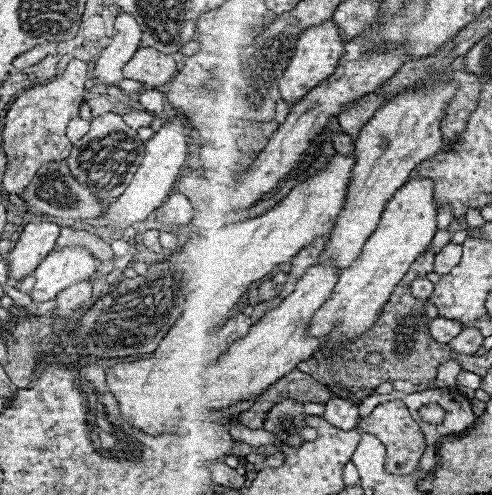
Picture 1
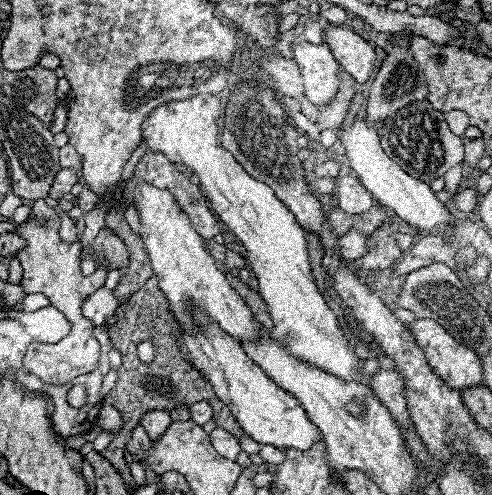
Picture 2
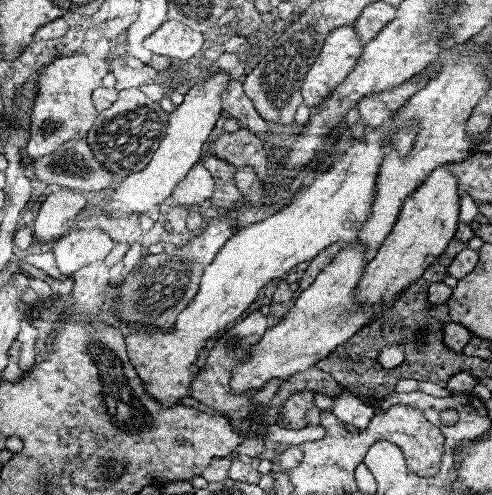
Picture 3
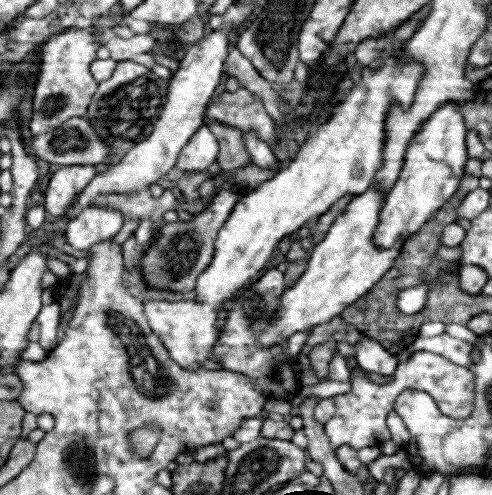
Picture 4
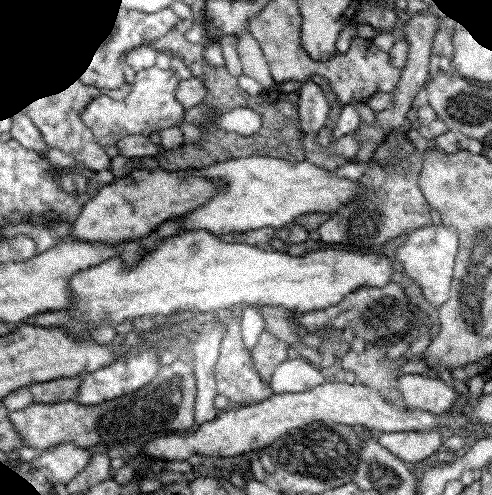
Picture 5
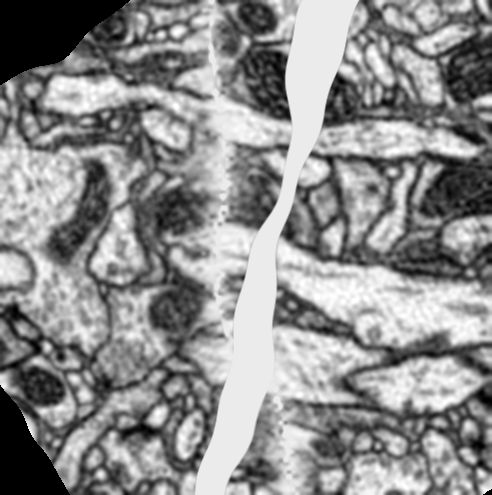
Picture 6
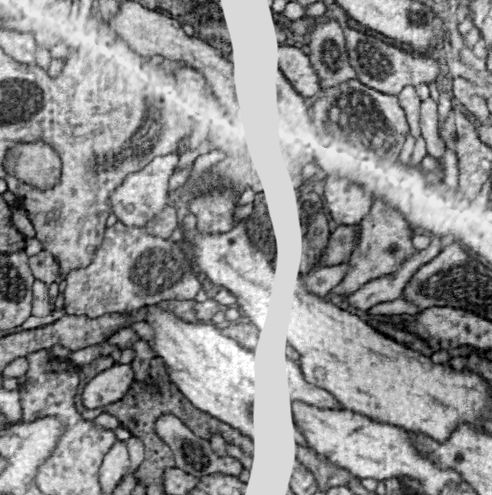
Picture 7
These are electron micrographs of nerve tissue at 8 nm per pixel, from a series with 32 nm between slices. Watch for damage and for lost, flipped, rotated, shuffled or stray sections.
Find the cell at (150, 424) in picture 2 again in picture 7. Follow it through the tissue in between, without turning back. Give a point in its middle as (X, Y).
(174, 483)

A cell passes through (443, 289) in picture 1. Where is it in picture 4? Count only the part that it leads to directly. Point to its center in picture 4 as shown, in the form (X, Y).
(490, 245)

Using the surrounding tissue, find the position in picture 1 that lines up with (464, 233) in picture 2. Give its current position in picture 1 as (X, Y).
(186, 95)

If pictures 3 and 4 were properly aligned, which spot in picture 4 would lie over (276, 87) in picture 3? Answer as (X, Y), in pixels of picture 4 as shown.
(272, 44)

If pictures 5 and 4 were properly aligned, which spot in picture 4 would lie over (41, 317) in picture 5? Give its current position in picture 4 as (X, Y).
(421, 17)

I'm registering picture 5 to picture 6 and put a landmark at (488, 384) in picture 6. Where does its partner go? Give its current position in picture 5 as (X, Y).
(65, 232)

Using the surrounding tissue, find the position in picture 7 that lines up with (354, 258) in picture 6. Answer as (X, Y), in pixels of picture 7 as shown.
(336, 301)

